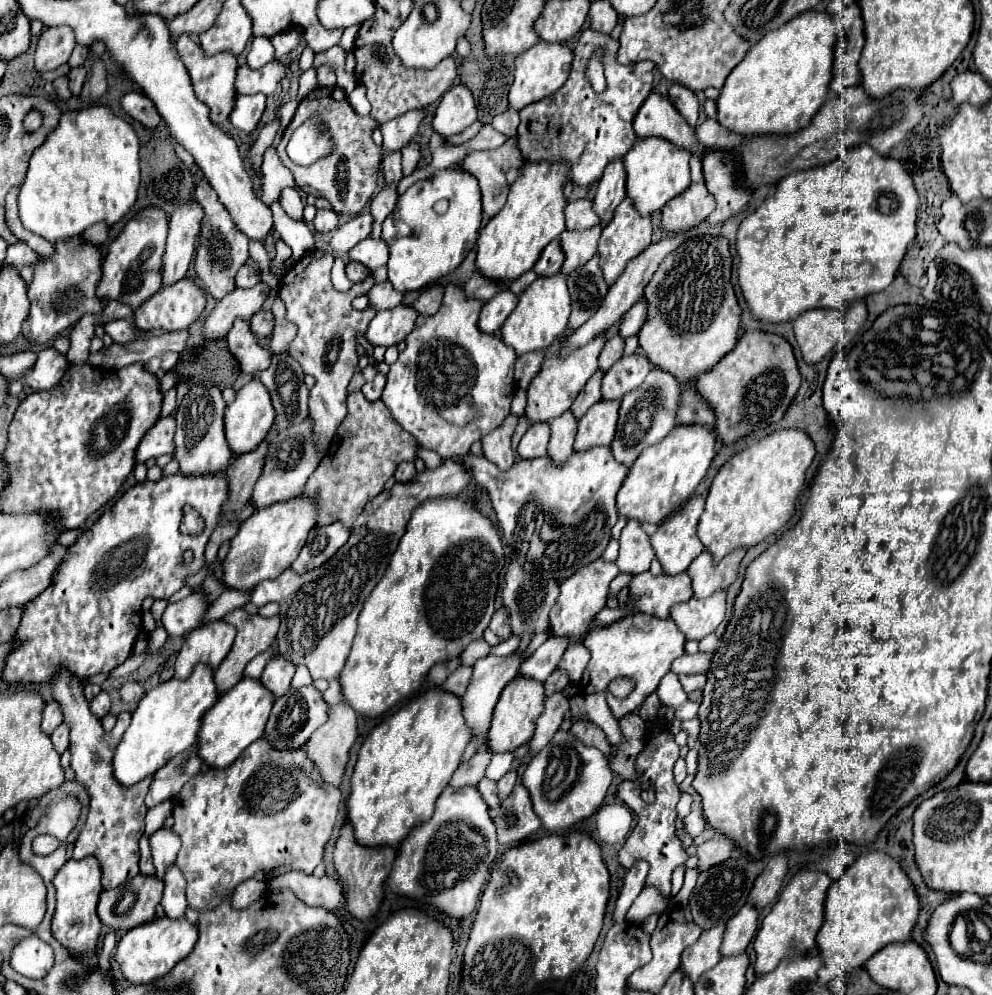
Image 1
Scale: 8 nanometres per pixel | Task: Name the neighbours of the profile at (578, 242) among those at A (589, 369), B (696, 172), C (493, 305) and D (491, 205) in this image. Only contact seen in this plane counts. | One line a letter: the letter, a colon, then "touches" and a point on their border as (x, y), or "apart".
A: apart
B: apart
C: apart
D: apart

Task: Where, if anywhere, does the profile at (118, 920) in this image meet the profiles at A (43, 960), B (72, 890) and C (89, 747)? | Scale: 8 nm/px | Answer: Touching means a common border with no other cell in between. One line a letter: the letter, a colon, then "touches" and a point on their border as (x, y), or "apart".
A: apart
B: touches (96, 907)
C: touches (120, 884)

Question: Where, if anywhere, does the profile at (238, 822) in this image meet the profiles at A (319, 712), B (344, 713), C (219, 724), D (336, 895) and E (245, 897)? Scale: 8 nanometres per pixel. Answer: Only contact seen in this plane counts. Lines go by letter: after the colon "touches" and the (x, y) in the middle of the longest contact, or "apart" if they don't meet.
A: touches (280, 749)
B: touches (317, 769)
C: touches (237, 757)
D: touches (289, 871)
E: touches (248, 878)

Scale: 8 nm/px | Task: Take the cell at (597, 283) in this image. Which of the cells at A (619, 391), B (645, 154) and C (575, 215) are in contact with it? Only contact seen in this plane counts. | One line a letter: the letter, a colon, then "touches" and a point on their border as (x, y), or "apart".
A: apart
B: apart
C: apart

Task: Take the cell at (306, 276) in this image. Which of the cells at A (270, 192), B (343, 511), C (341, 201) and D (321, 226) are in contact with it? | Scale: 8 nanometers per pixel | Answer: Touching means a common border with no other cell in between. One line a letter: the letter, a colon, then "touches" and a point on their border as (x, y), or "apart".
A: apart
B: touches (341, 421)
C: apart
D: apart

